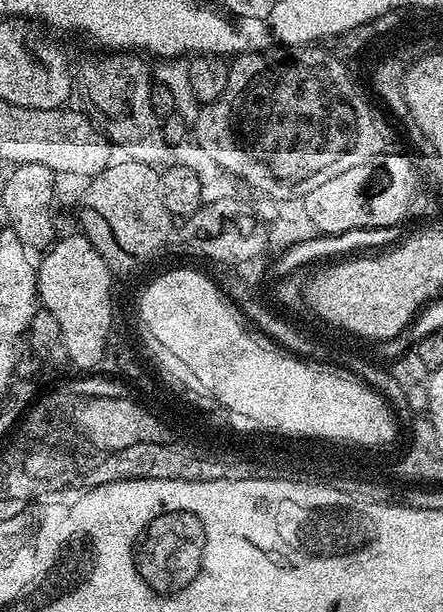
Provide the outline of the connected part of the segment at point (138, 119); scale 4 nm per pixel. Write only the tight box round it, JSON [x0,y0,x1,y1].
[83,52,168,164]

